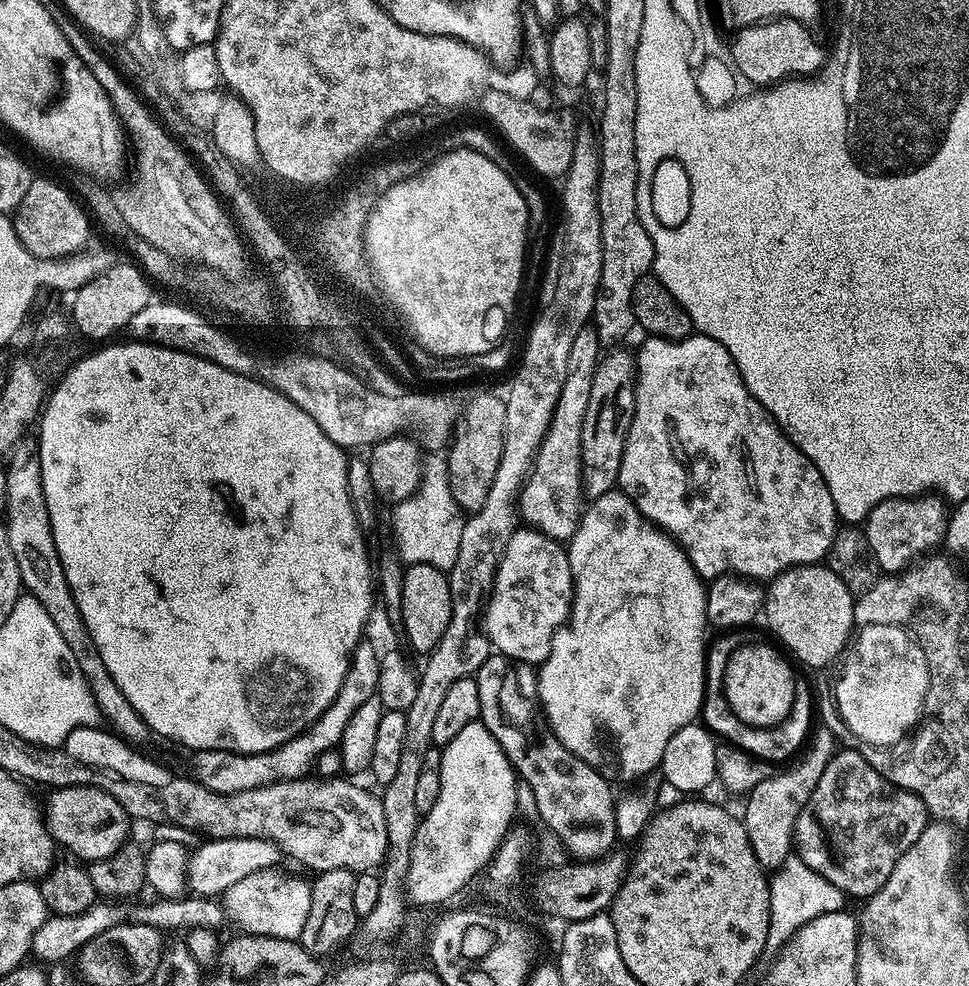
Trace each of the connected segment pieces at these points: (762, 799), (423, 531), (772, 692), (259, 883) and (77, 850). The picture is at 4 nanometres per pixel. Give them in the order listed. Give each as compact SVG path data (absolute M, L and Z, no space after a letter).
M817 727L809 735L798 758L776 770L772 777L759 783L747 794L748 805L745 806L744 812L742 811L744 829L750 838L754 858L758 858L764 869L775 870L790 856L794 848L798 818L804 815L804 807L810 802L810 794L814 794L818 778L822 778L822 770L826 770L837 751L838 741L835 734L828 727Z
M438 454L429 456L432 457L427 457L423 463L420 483L415 492L393 507L394 550L398 560L405 565L428 564L447 572L458 560L466 518L450 490L447 459Z
M741 643L726 662L726 702L743 724L755 728L773 728L792 712L798 677L792 673L793 661L779 647L776 648L771 648L768 644Z
M279 867L261 868L259 872L246 874L246 878L238 878L222 893L227 919L233 920L241 933L299 941L302 926L306 926L306 914L310 914L312 886L307 879L280 871Z
M78 785L76 788L58 788L47 793L46 823L53 841L73 852L80 862L110 858L129 839L130 817L110 794L97 788Z

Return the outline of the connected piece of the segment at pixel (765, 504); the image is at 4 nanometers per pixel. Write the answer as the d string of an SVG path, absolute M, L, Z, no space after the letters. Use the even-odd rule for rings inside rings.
M693 334L685 340L663 340L657 336L648 336L640 349L635 349L636 361L636 413L630 422L630 430L626 438L626 446L622 454L622 466L618 481L619 491L625 492L636 503L638 510L651 520L657 528L664 529L690 558L694 570L705 582L711 582L717 576L728 573L741 574L756 582L771 581L779 572L785 572L799 564L818 564L827 557L828 551L838 531L838 517L834 498L822 478L818 474L818 466L790 442L790 438L776 424L775 418L762 407L750 394L750 390L742 382L742 374L730 358L726 346L722 342L714 342L714 338Z

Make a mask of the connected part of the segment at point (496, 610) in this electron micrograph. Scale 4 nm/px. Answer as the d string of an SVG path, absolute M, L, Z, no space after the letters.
M527 526L517 527L516 532L506 542L500 564L496 567L496 577L492 583L492 594L486 601L482 627L493 649L501 657L521 660L533 666L544 663L550 654L550 646L556 631L568 623L572 612L572 575L565 545L558 540L551 540L545 532Z

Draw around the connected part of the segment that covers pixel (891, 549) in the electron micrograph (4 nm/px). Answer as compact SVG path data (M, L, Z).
M936 494L899 496L878 502L878 506L870 510L868 519L862 525L875 567L881 573L895 574L904 571L917 558L931 553L935 549L932 547L947 537L949 515L949 505Z

